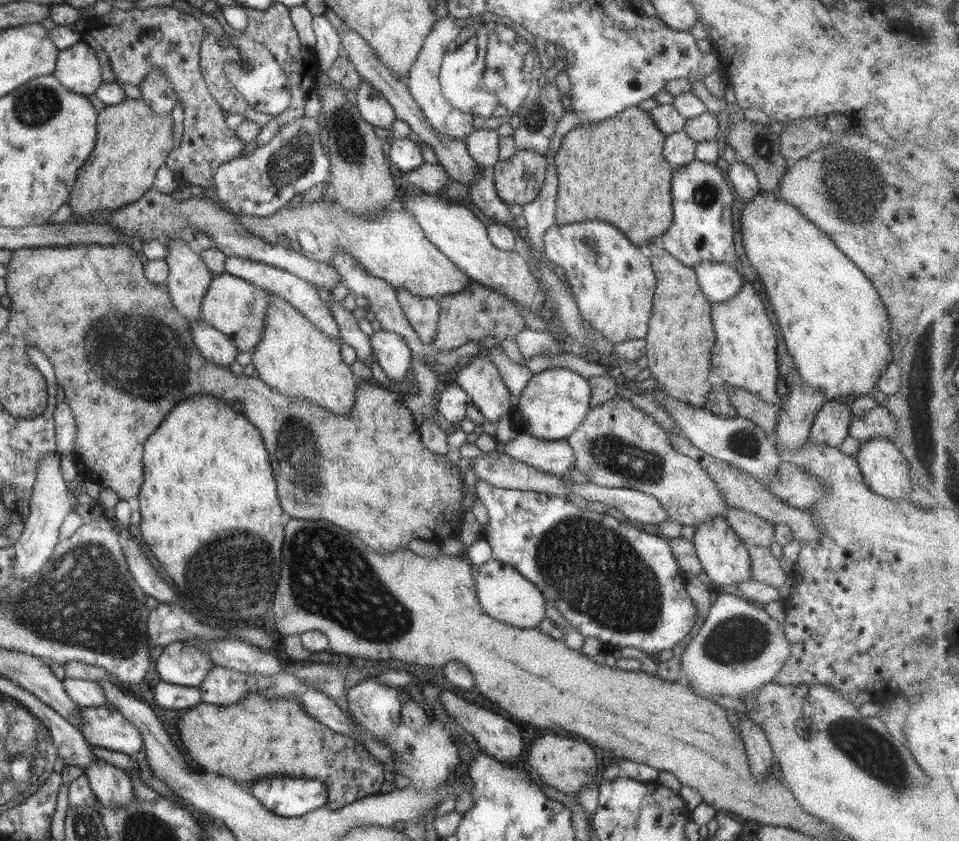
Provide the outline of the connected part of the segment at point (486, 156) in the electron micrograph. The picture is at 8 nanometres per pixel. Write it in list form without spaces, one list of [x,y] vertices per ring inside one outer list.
[[[478,125],[478,128],[463,138],[463,142],[469,157],[478,166],[490,170],[499,160],[497,152],[499,137],[494,129]]]

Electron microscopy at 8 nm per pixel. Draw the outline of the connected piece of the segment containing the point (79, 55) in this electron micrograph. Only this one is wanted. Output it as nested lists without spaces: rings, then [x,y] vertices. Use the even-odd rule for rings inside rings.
[[[83,40],[58,51],[52,75],[69,92],[84,97],[93,94],[102,83],[97,57]]]

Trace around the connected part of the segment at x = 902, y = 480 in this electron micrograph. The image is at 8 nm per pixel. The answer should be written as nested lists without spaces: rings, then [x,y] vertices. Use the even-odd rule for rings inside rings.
[[[887,438],[863,440],[855,455],[863,482],[883,498],[907,498],[911,492],[911,472],[897,444]]]

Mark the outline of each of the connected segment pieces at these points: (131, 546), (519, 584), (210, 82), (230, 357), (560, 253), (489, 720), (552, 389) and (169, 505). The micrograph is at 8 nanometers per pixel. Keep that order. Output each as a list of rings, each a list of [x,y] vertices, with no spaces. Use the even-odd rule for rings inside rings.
[[[133,538],[125,542],[124,558],[129,566],[129,572],[133,574],[135,584],[138,584],[147,597],[155,598],[159,603],[175,600],[173,590],[161,580],[161,577],[153,570],[153,566],[141,555],[139,545]]]
[[[490,558],[478,565],[474,585],[479,606],[492,619],[518,629],[535,629],[543,618],[545,597],[533,583],[507,564]]]
[[[208,28],[204,30],[205,34],[199,48],[198,65],[208,93],[215,99],[225,115],[241,114],[245,119],[253,118],[262,127],[265,124],[263,122],[265,116],[259,116],[257,111],[253,112],[239,91],[225,78],[222,68],[226,60],[233,58],[233,50],[219,47],[211,30]]]
[[[202,319],[189,322],[189,331],[193,344],[206,361],[219,367],[228,367],[235,361],[238,350],[226,334],[215,330]]]
[[[599,220],[577,222],[565,226],[555,224],[547,228],[542,242],[543,256],[563,269],[565,282],[571,289],[570,294],[585,323],[589,323],[607,342],[612,342],[613,345],[645,338],[655,288],[655,277],[648,259],[649,251],[631,244],[611,224],[599,222]]]
[[[442,690],[438,694],[438,698],[449,717],[474,738],[480,750],[485,752],[487,756],[491,756],[491,758],[503,762],[505,760],[511,760],[511,758],[515,758],[515,756],[519,756],[519,752],[523,750],[521,732],[519,732],[519,728],[517,728],[515,724],[511,724],[511,720],[505,720],[505,718],[475,704],[469,704],[461,698],[458,698],[455,693],[452,692]]]
[[[547,368],[528,378],[514,400],[514,410],[519,414],[523,433],[535,439],[566,440],[582,423],[589,404],[589,385],[583,377],[567,368]]]
[[[195,394],[179,402],[143,444],[143,482],[138,492],[142,543],[149,546],[159,568],[193,612],[213,624],[221,620],[231,622],[227,627],[232,628],[251,620],[260,624],[279,580],[283,511],[263,446],[255,426],[211,394]],[[249,606],[255,606],[255,612],[249,612]]]

